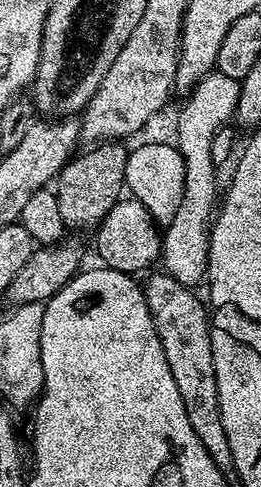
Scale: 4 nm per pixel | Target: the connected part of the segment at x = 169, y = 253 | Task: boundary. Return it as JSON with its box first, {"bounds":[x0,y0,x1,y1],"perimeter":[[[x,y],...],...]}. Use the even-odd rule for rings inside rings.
{"bounds":[160,69,241,289],"perimeter":[[[217,69],[210,72],[210,74],[205,75],[203,79],[201,79],[198,84],[189,92],[190,95],[186,99],[186,104],[182,107],[182,112],[178,115],[178,139],[176,138],[176,146],[180,154],[184,157],[184,197],[180,201],[180,209],[176,213],[176,217],[172,217],[172,221],[170,223],[165,224],[164,230],[161,232],[162,236],[162,254],[160,256],[160,267],[163,267],[165,274],[169,276],[169,278],[175,279],[176,281],[180,281],[180,285],[184,285],[185,287],[189,287],[191,289],[197,288],[197,283],[200,284],[205,280],[206,277],[206,266],[208,265],[208,249],[210,248],[210,229],[212,226],[212,216],[216,211],[216,204],[220,199],[220,187],[218,191],[218,175],[219,173],[216,170],[216,166],[212,161],[212,154],[210,148],[212,147],[212,139],[216,136],[218,130],[222,127],[227,126],[235,118],[235,111],[237,109],[237,102],[240,100],[240,91],[241,85],[239,80],[233,79],[232,77],[224,77],[224,73],[220,73]]]}

